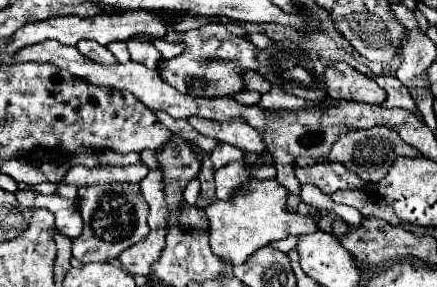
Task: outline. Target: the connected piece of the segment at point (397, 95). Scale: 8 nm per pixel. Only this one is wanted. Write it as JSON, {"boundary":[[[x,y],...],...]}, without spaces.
{"boundary":[[[380,75],[380,77],[376,77],[376,83],[388,93],[386,101],[382,103],[384,107],[402,107],[402,109],[412,111],[414,115],[420,115],[420,113],[416,111],[416,105],[414,105],[414,101],[412,101],[412,97],[406,93],[406,87],[402,87],[402,83],[400,83],[396,77]]]}

